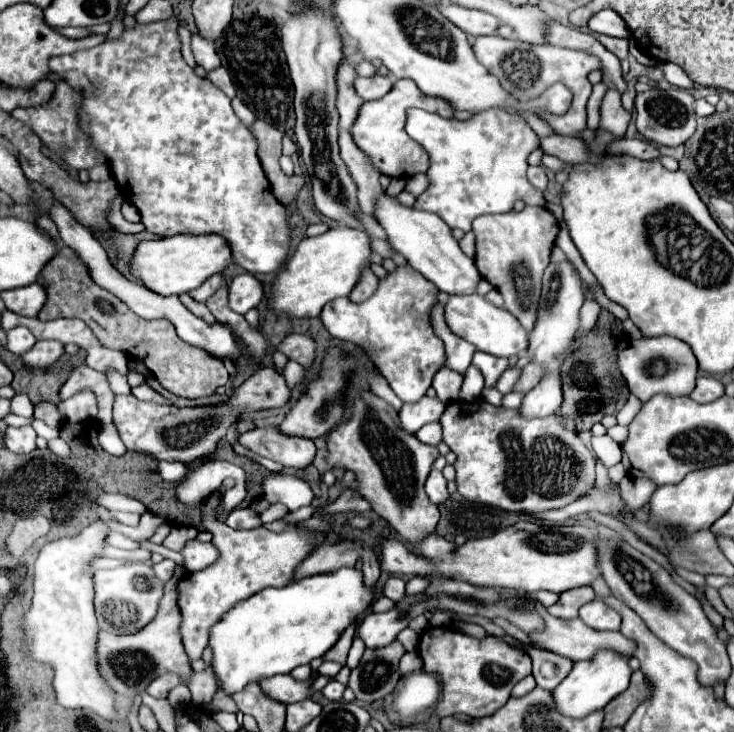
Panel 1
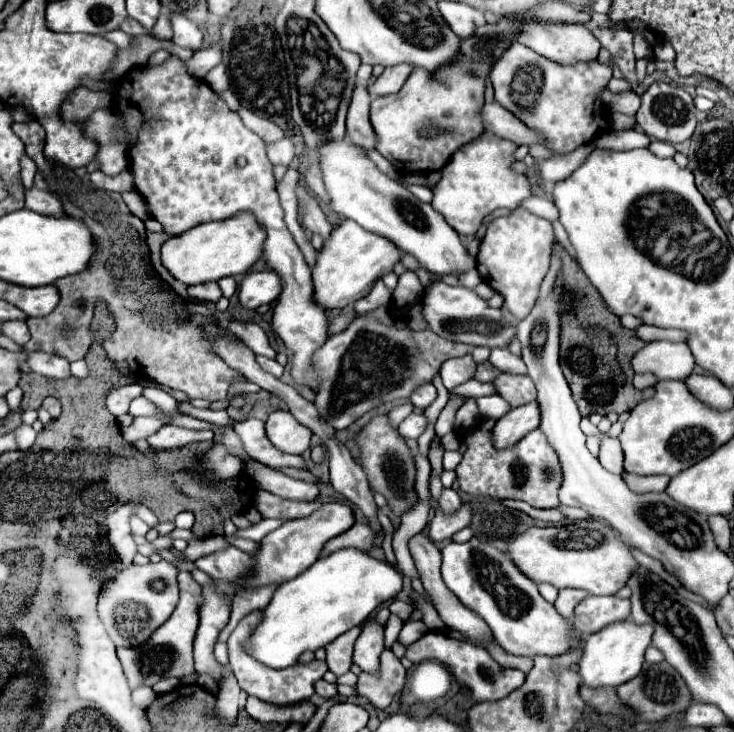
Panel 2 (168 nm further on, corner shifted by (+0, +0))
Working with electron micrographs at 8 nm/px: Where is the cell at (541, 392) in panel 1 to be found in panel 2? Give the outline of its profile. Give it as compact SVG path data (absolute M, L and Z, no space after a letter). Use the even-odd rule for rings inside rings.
M531 401L527 405L511 409L493 427L493 443L495 443L495 447L503 449L503 447L523 439L529 431L537 429L539 423L541 423L539 415L541 413L537 411L537 401Z

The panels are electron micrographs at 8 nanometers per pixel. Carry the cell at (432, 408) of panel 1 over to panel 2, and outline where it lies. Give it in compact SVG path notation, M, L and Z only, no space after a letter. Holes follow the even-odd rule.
M411 413L399 425L399 433L405 439L417 439L425 429L427 429L427 417L423 413Z

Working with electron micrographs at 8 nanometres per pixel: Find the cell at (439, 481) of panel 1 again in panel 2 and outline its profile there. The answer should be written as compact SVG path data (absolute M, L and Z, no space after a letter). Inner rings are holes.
M443 489L441 495L439 495L439 505L445 513L453 513L461 507L461 499L459 499L455 489Z

